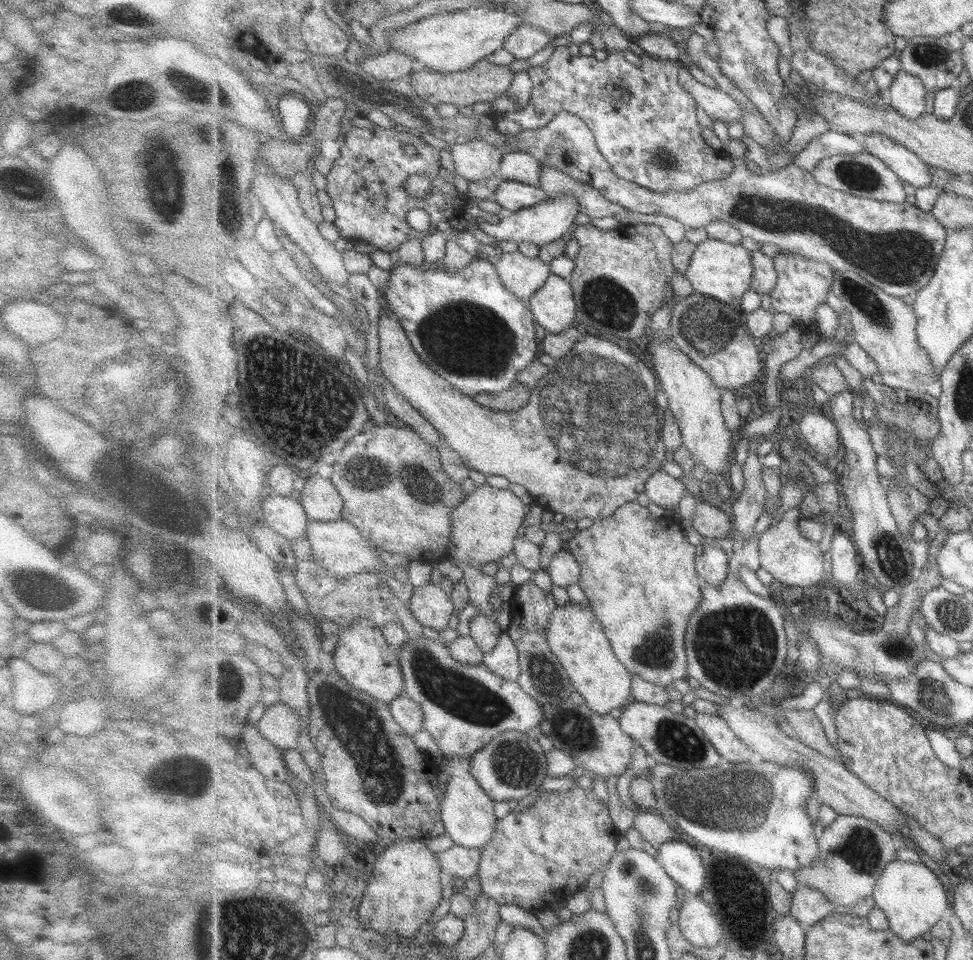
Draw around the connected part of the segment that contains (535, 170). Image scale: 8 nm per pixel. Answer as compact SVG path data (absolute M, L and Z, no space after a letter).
M523 151L507 152L503 157L498 175L503 180L529 183L540 186L542 176L542 162L534 155Z

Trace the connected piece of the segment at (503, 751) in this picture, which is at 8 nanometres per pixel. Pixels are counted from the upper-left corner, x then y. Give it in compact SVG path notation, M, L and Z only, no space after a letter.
M505 731L494 736L487 746L472 755L470 771L483 790L497 802L520 801L542 788L548 777L547 763L548 756L543 752L537 739L530 738L523 731Z

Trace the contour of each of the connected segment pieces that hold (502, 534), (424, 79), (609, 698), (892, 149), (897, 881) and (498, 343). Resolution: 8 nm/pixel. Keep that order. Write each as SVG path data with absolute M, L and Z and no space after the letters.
M488 483L477 487L468 498L454 511L453 533L451 533L451 544L449 546L449 560L459 565L468 563L477 569L492 569L500 562L503 556L514 552L515 539L519 530L523 529L523 522L527 518L529 505L525 504L519 496L515 496L511 490L497 490Z
M483 59L469 70L459 73L439 72L420 67L419 70L411 74L409 81L413 84L417 95L425 102L429 102L435 107L447 103L461 108L472 107L473 104L480 102L491 102L504 95L513 82L513 74L507 65L495 65L491 63L490 59L488 61Z
M573 602L557 607L550 616L548 643L569 673L577 693L599 714L609 714L613 708L629 705L633 699L634 674L615 654L610 638L594 610Z
M884 134L863 136L866 153L880 158L897 176L915 188L931 186L931 166L901 143Z
M895 859L881 874L877 881L873 899L876 907L881 908L890 923L893 934L905 943L921 940L931 928L938 925L943 914L952 908L947 890L939 876L923 863L911 863Z
M478 257L471 264L468 264L467 268L457 271L449 271L446 268L433 270L424 266L418 268L417 266L414 267L413 265L394 260L393 269L390 271L390 285L385 290L387 310L395 313L396 317L403 323L407 336L411 339L419 356L434 371L438 371L440 375L443 375L447 382L463 391L463 394L470 395L471 397L475 397L478 394L498 393L510 389L518 382L519 373L528 366L531 366L536 361L537 356L539 356L539 342L537 342L537 336L535 336L535 320L533 320L534 314L529 310L529 304L518 298L518 295L514 294L513 291L507 290L499 276L498 270L495 269L495 272L493 272L491 266L496 268L495 264L491 264L491 260L479 260Z

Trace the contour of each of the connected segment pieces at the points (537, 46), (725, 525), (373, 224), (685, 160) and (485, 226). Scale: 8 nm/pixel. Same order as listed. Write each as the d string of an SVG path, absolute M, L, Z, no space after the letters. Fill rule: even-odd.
M523 23L505 42L504 49L517 60L525 60L535 56L539 50L549 46L551 36L541 27Z
M707 502L697 503L692 526L705 539L727 538L734 531L731 518L723 510L719 510Z
M361 113L351 120L350 127L341 136L340 157L335 160L327 178L326 191L331 198L331 206L336 212L334 223L339 228L343 239L359 238L372 244L383 252L395 257L401 244L412 238L419 242L431 233L435 234L435 224L447 218L459 218L467 199L457 189L441 188L443 179L438 172L441 168L441 152L422 136L414 136L410 132L398 132L385 129L368 120ZM413 145L417 153L413 157L405 155L405 146ZM411 175L432 178L433 190L427 198L415 198L407 192L406 180ZM413 209L426 210L432 218L431 230L425 236L417 236L407 222L407 213Z
M558 45L551 57L541 65L535 67L530 67L527 71L530 74L532 80L532 96L529 105L524 109L519 111L512 111L506 113L502 118L500 118L496 124L496 128L504 134L511 134L513 136L519 136L522 132L527 130L539 130L545 128L552 120L557 113L562 111L570 112L575 116L583 119L589 126L590 129L594 132L594 137L596 138L597 146L602 152L602 155L609 161L609 164L612 166L615 174L626 181L636 182L649 190L652 190L656 193L669 193L671 191L685 192L691 189L694 189L696 186L702 185L706 182L718 181L727 178L730 175L730 172L734 169L734 162L727 152L724 152L722 149L711 148L709 144L705 143L701 132L703 132L703 127L699 124L697 120L697 106L699 106L696 101L683 90L683 86L679 83L678 74L681 67L681 62L676 61L667 61L651 54L645 52L644 56L644 69L641 70L639 66L633 66L631 62L625 60L625 54L623 51L613 52L607 60L599 61L597 58L594 58L592 55L585 56L581 55L578 57L571 56L569 54L568 45L561 46Z
M560 194L557 198L550 198L547 202L518 210L509 217L500 218L498 224L482 221L481 230L497 241L513 241L517 245L520 242L528 242L533 243L540 249L542 246L559 241L565 234L571 232L576 226L575 216L579 212L580 206L577 198L568 194Z

